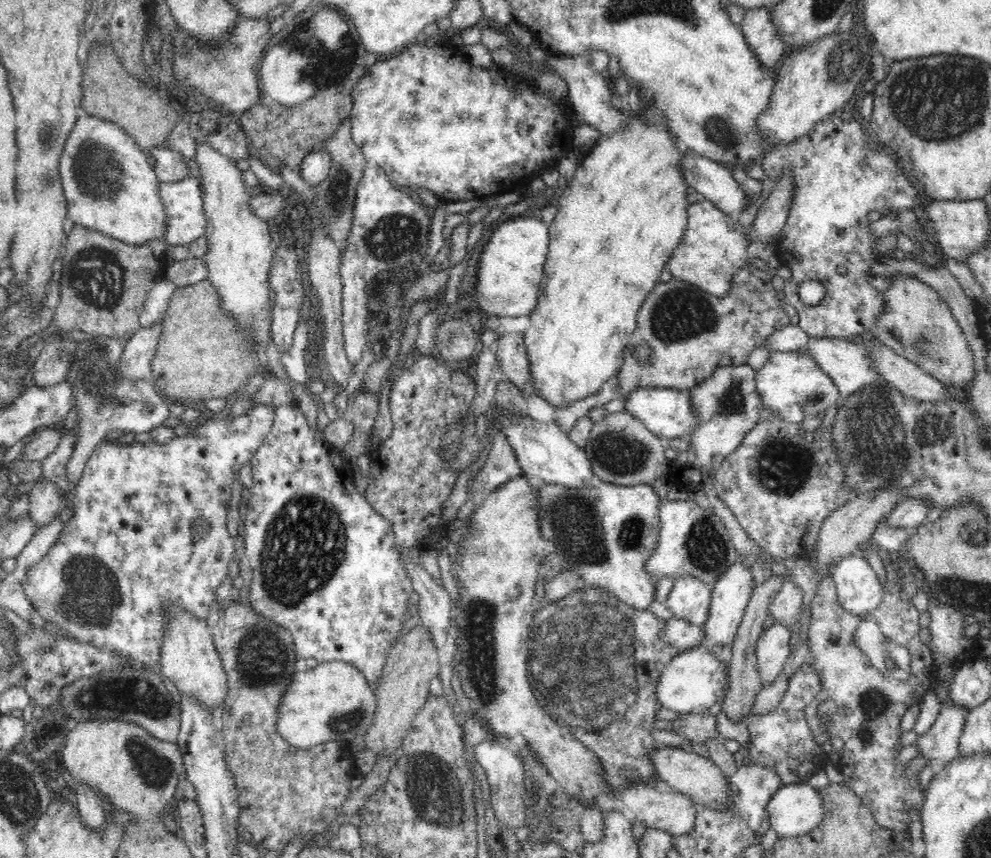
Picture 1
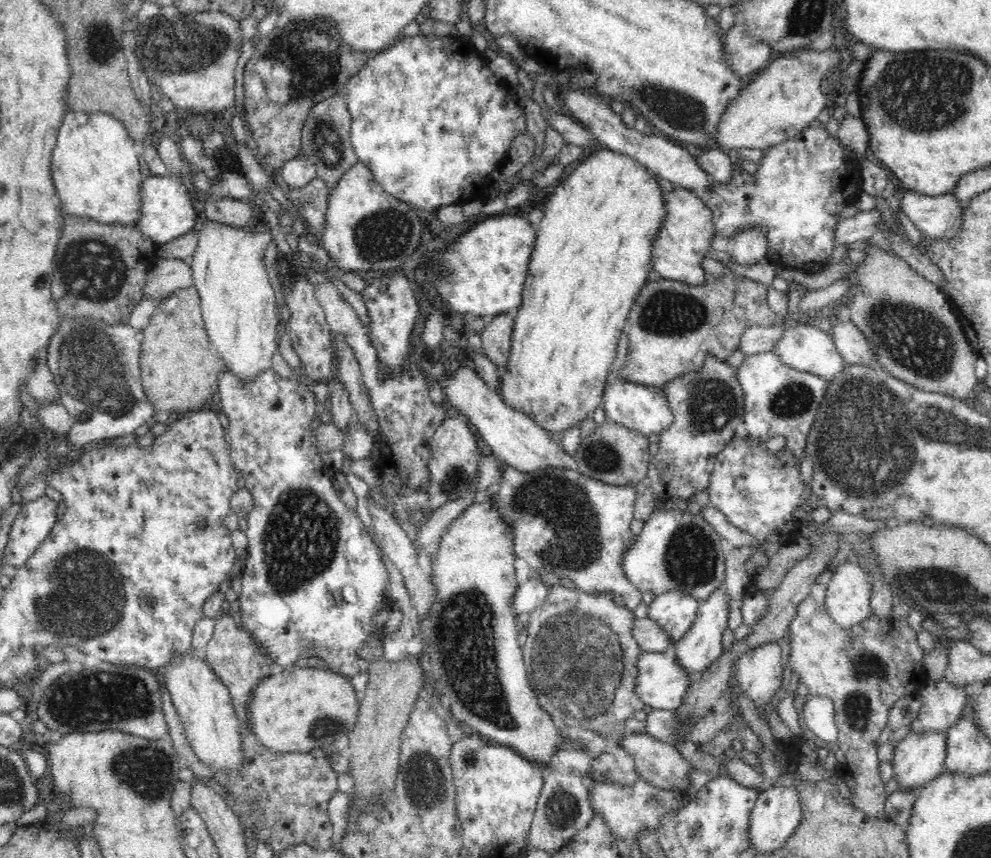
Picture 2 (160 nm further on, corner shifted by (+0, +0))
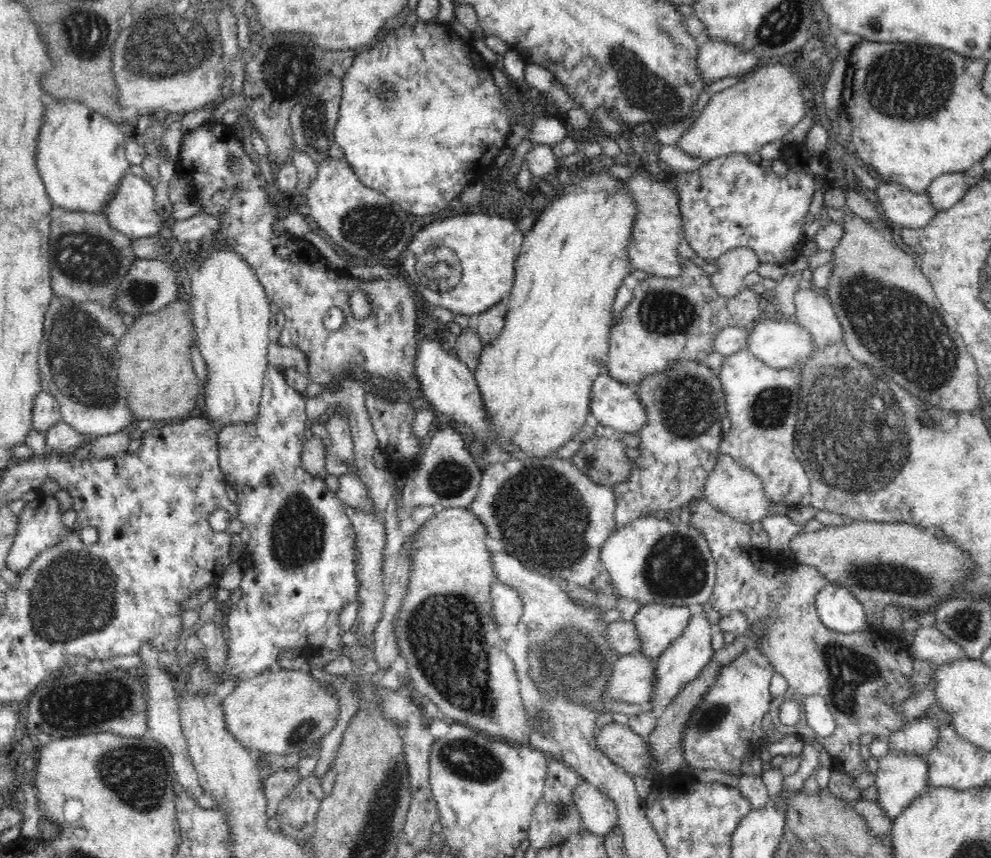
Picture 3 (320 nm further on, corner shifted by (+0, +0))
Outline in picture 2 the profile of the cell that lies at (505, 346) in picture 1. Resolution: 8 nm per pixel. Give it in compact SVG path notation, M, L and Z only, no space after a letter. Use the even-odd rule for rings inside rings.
M500 313L487 319L482 330L482 349L485 356L498 367L506 368L512 348L514 318L508 313Z

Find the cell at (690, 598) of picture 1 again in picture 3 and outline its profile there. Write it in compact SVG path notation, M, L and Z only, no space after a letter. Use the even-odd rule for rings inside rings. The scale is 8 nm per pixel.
M660 602L641 606L633 618L640 637L639 652L656 660L682 634L692 618L687 606L664 606Z

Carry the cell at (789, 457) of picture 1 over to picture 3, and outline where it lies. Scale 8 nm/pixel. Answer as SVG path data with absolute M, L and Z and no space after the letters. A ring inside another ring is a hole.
M727 454L718 455L715 468L705 484L703 496L710 503L710 506L728 514L738 522L750 524L759 521L766 515L771 515L771 501L766 498L760 477L746 467L738 465L738 462Z

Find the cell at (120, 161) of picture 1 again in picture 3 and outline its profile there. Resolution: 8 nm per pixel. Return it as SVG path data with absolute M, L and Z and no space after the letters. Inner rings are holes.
M48 98L45 100L45 117L43 117L44 122L40 129L40 138L38 138L37 149L36 149L36 166L38 167L39 175L42 177L43 183L45 184L46 192L51 198L54 207L62 207L63 209L73 210L73 211L84 211L87 213L102 213L107 205L107 202L113 197L115 190L117 189L118 183L121 178L129 172L129 168L132 164L126 158L126 138L124 134L118 129L118 124L113 122L113 120L100 114L85 104L62 100L56 98Z

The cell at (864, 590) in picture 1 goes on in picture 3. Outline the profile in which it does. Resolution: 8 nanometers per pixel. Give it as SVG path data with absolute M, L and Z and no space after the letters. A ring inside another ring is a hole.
M828 583L816 595L815 605L822 624L834 632L850 634L867 629L862 603L839 584Z

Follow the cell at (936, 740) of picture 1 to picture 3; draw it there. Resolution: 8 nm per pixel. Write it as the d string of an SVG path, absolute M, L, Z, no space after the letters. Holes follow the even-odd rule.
M889 752L878 759L875 778L878 798L875 801L878 802L890 821L894 821L899 815L902 815L905 808L910 806L910 803L928 788L928 771L929 766L925 761L925 755Z

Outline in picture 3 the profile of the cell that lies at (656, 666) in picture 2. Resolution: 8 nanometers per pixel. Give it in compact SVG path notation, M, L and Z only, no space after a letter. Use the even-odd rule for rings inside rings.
M642 652L620 655L612 665L603 698L646 708L651 703L653 682L657 679L654 671L655 659L646 658Z

